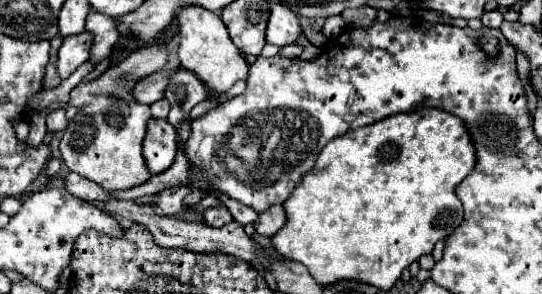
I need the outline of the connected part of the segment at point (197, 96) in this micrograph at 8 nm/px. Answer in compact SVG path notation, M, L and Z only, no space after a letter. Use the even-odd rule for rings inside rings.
M178 70L178 74L172 76L172 82L166 90L166 100L170 102L170 116L168 122L172 126L180 126L184 120L188 120L190 110L208 98L208 90L204 84L190 74L188 70Z

